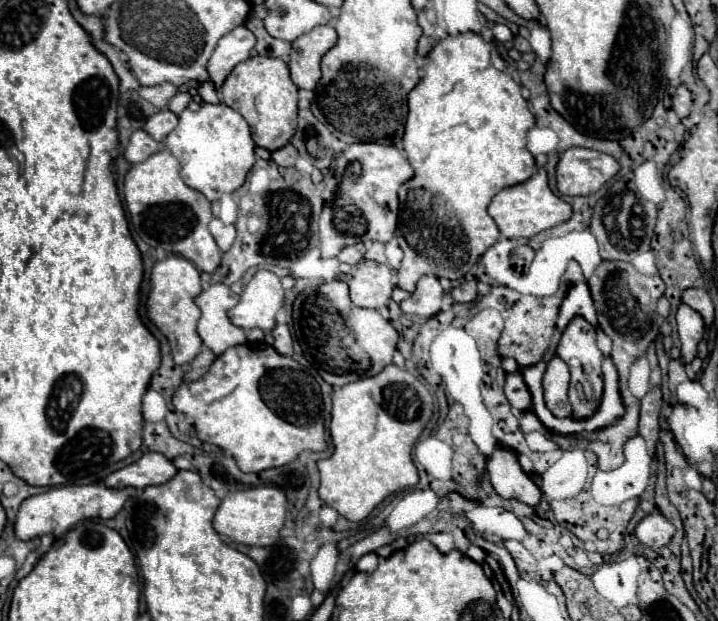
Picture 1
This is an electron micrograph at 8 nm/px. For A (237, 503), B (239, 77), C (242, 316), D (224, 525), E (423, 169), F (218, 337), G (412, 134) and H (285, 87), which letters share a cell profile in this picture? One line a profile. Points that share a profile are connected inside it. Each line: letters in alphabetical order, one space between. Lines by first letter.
A D
B H
C
E G
F

